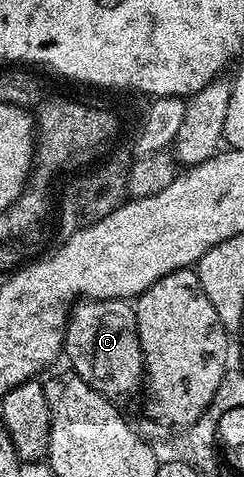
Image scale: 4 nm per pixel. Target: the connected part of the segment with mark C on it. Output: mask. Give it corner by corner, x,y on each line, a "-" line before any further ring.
97,298
81,300
72,307
68,316
68,326
64,330
63,357
68,357
71,373
77,374
90,388
94,388
109,400
128,398
139,386
146,382
144,373
144,353
138,336
136,312
131,301
122,298

